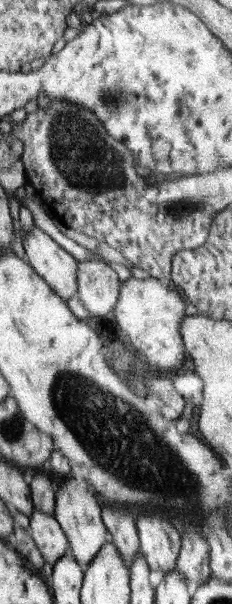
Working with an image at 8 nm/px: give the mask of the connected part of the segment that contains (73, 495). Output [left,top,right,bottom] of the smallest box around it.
[54,476,108,569]

